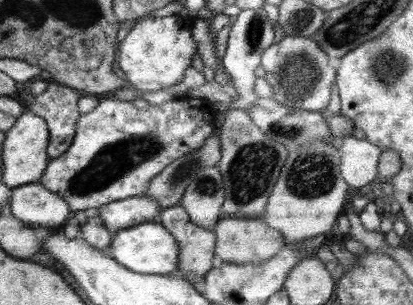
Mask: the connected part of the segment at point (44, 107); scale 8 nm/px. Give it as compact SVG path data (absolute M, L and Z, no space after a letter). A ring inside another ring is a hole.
M49 81L47 89L35 96L35 101L29 106L29 111L44 119L44 122L47 124L49 132L47 154L50 159L62 155L73 142L74 134L76 134L76 121L81 115L78 108L78 99L80 99L78 90L58 82Z

